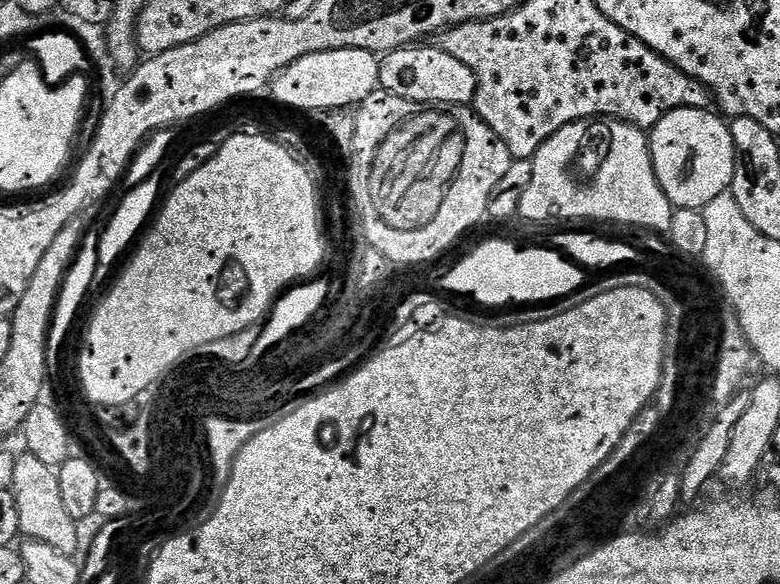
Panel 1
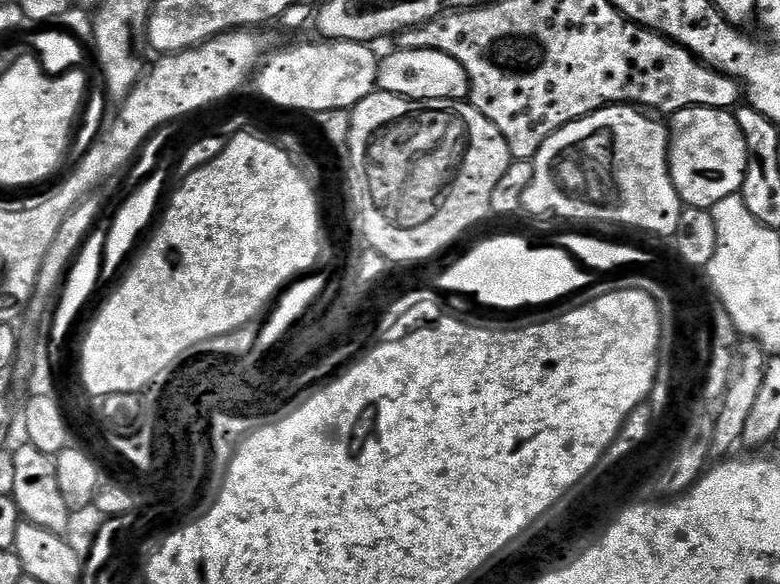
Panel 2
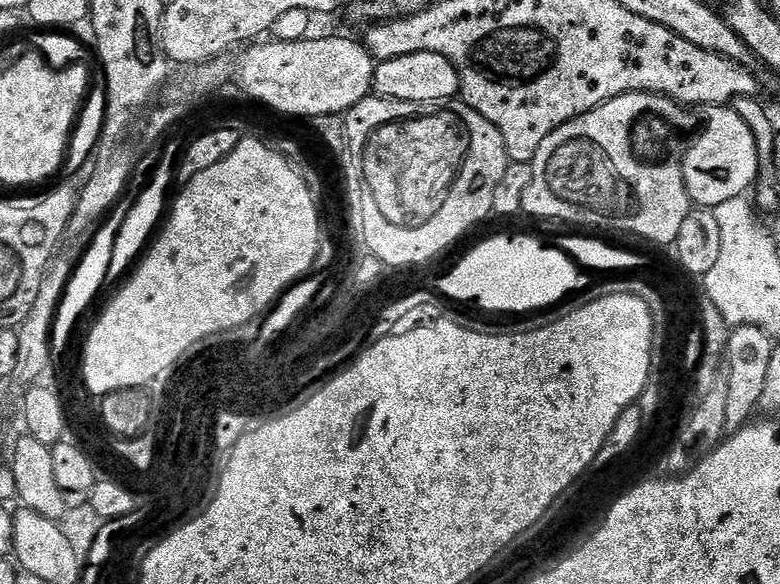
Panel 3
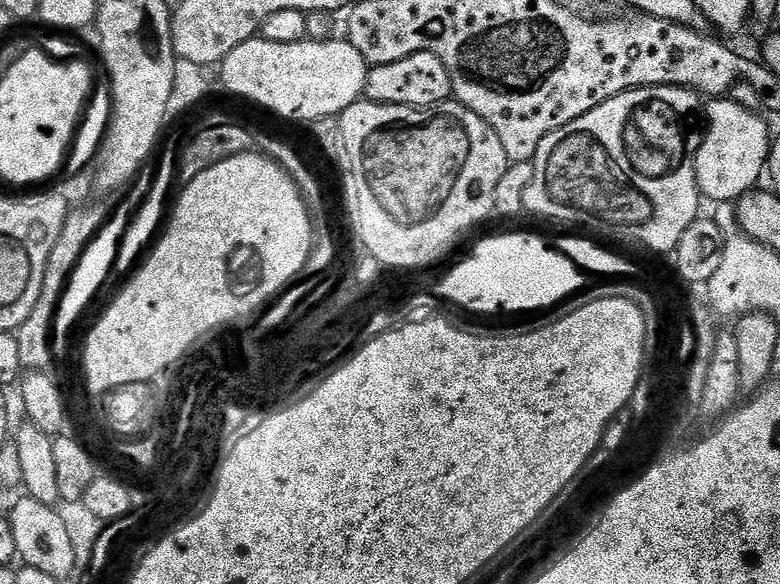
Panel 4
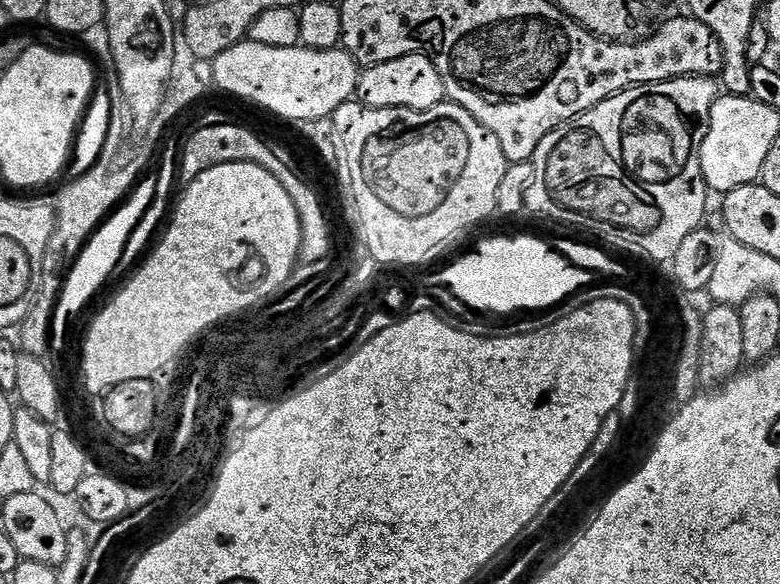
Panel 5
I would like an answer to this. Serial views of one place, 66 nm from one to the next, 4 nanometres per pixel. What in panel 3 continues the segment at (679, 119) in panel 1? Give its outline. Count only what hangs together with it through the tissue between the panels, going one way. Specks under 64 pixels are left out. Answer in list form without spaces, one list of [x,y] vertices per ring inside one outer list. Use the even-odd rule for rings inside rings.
[[[712,106],[707,109],[707,112],[708,121],[705,124],[703,121],[698,135],[689,143],[685,151],[684,181],[688,197],[692,199],[693,205],[715,210],[718,206],[722,206],[722,202],[727,202],[729,198],[745,195],[757,183],[760,159],[750,126],[746,126],[746,122],[742,122],[740,115],[731,106]]]

